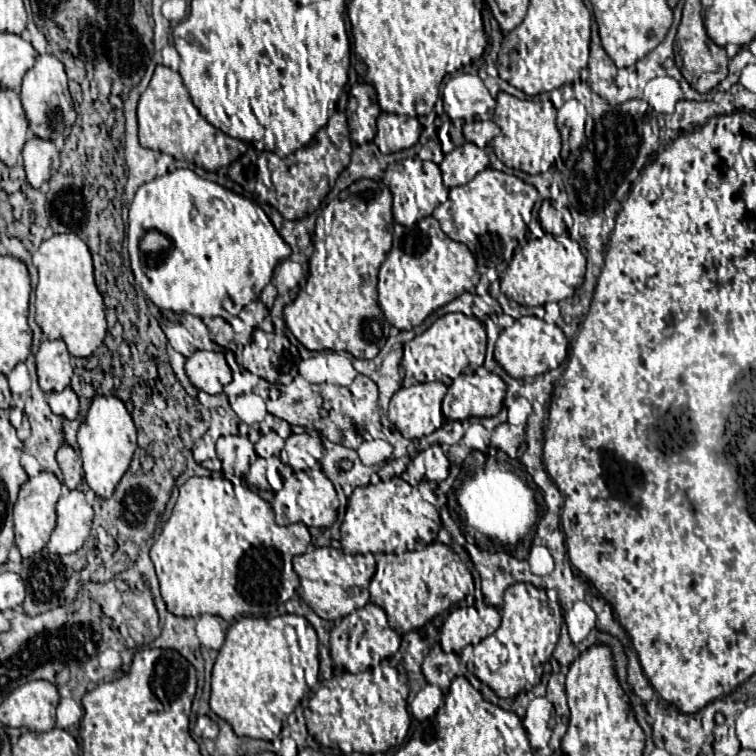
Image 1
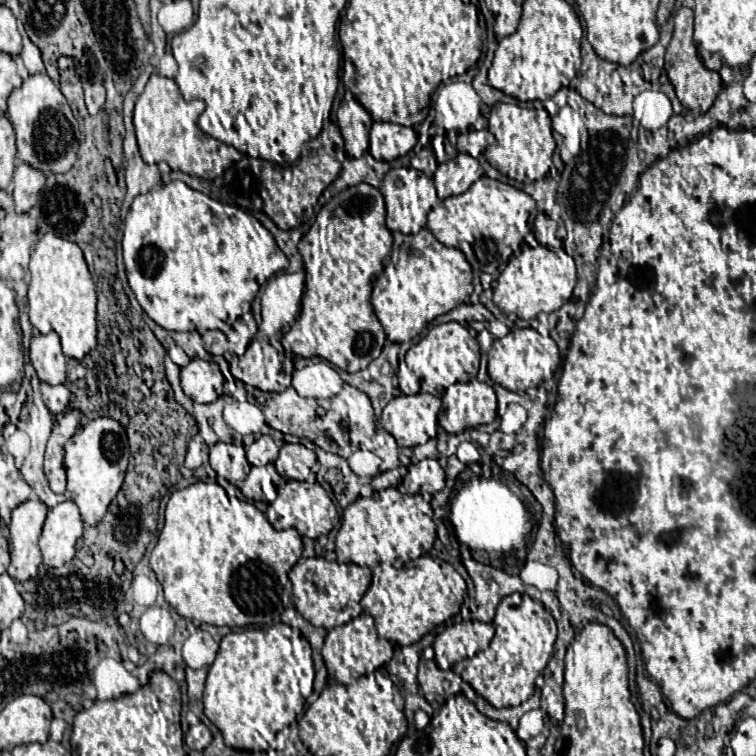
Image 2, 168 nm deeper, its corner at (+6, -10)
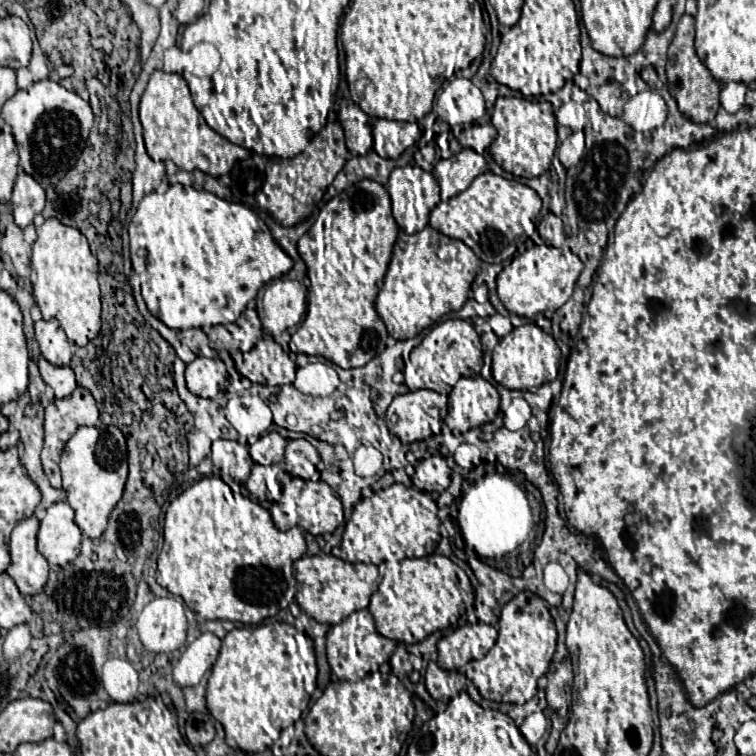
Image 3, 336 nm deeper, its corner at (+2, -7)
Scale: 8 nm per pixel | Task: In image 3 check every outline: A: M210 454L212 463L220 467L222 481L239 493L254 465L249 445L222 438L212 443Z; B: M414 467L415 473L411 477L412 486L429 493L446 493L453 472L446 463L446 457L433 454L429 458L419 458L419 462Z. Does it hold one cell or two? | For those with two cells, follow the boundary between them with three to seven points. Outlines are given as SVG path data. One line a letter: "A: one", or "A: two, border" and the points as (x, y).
A: one
B: one

